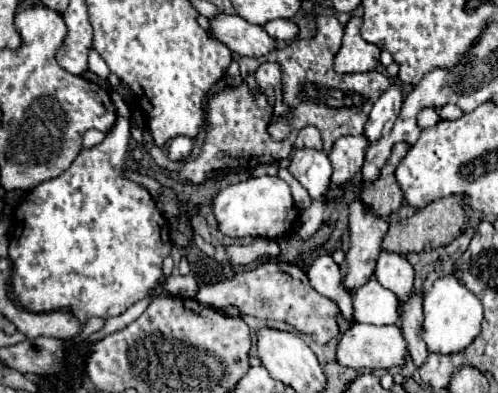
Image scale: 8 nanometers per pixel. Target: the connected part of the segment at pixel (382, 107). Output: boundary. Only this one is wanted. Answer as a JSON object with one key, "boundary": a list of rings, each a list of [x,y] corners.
{"boundary":[[[389,87],[389,91],[385,91],[385,95],[381,95],[377,99],[377,103],[373,105],[371,113],[369,113],[369,119],[365,123],[365,129],[363,129],[363,135],[367,137],[369,143],[375,143],[379,141],[383,135],[387,135],[399,115],[399,109],[401,109],[401,91],[399,87]]]}

